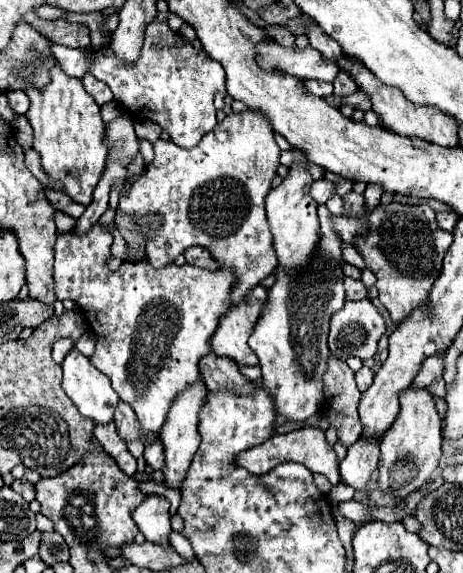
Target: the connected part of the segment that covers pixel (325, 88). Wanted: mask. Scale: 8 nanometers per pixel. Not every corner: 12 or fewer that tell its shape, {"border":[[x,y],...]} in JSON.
{"border":[[303,81],[311,95],[327,97],[333,94],[329,82]]}

